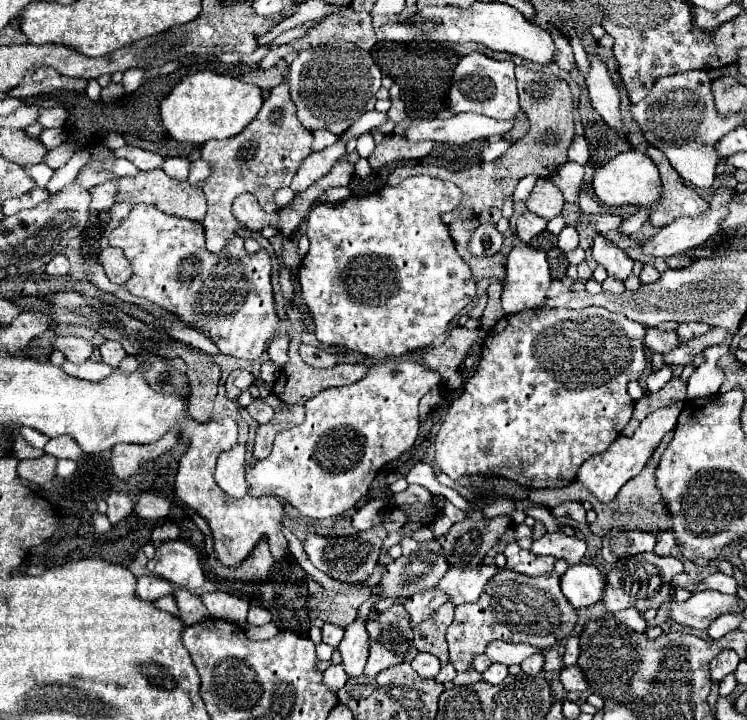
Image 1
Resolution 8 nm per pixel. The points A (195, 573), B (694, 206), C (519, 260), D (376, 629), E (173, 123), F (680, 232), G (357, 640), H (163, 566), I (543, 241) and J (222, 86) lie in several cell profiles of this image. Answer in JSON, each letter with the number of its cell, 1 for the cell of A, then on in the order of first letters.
{"A":1,"B":2,"C":3,"D":4,"E":5,"F":6,"G":7,"H":1,"I":8,"J":5}

